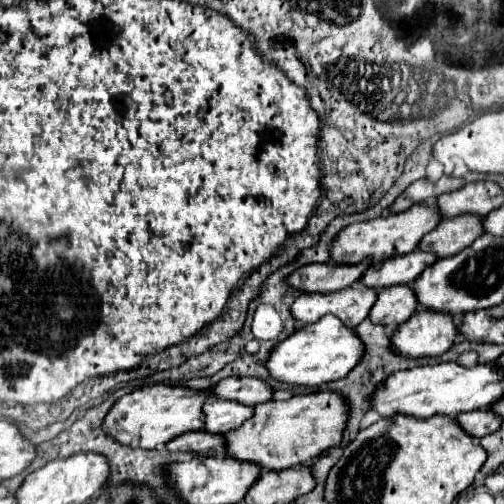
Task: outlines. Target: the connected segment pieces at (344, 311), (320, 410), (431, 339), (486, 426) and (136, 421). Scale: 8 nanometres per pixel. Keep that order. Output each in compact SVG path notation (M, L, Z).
M353 284L331 294L299 294L291 306L291 316L303 324L315 324L327 314L337 316L347 328L359 326L373 306L377 292Z
M317 392L305 396L293 396L289 400L269 400L253 408L251 420L245 420L241 428L223 434L227 456L253 462L261 470L285 470L311 462L323 450L341 442L341 434L347 420L345 400L335 392Z
M431 310L415 312L403 322L391 336L393 348L401 356L425 358L445 354L457 338L457 324L451 314L439 314Z
M491 410L463 412L461 416L455 418L455 422L473 438L483 438L485 434L491 434L501 426L501 418Z
M153 384L143 390L129 392L121 396L113 408L107 412L103 420L103 432L113 438L121 446L131 448L159 448L167 444L169 440L191 432L201 430L201 406L209 394L205 390L191 390L181 386L169 386L169 384Z

